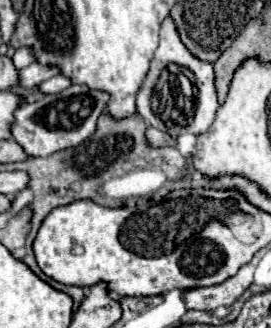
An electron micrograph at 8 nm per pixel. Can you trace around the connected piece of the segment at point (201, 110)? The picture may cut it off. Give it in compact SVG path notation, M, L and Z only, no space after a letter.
M168 16L160 28L160 46L152 58L150 70L136 94L136 110L138 114L150 122L150 126L170 134L180 136L184 132L200 134L208 130L214 122L214 114L218 108L216 88L214 88L214 66L212 62L202 62L194 58L190 50L178 38L178 30L174 20Z

